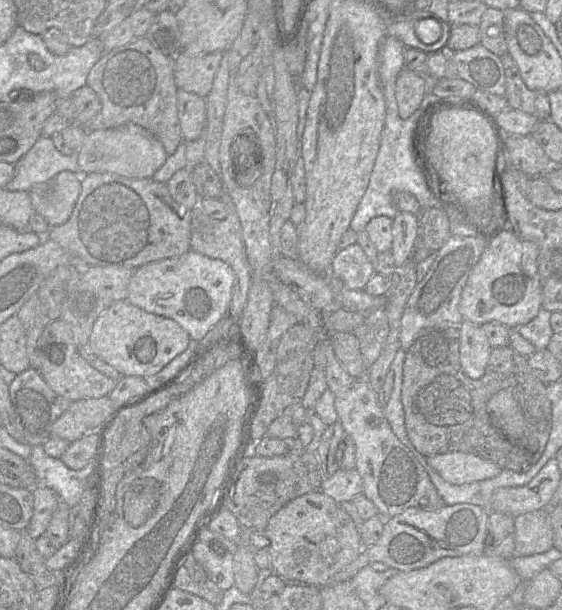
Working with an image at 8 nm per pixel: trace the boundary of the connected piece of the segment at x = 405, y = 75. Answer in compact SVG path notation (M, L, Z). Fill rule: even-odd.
M404 67L397 76L395 97L398 113L408 119L418 110L426 94L426 83L415 71Z

